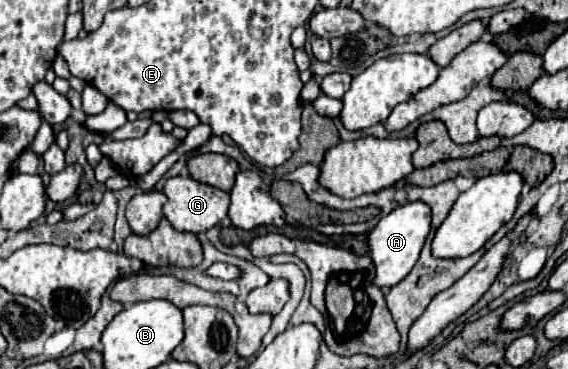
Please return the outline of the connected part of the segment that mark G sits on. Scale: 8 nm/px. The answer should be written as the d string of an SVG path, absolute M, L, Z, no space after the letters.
M173 176L173 178L169 178L165 182L163 192L167 196L167 204L163 206L163 214L175 230L199 234L199 232L205 232L205 230L213 228L215 224L219 224L227 216L229 194L215 188L215 186L201 184L201 182L193 180L191 176Z

